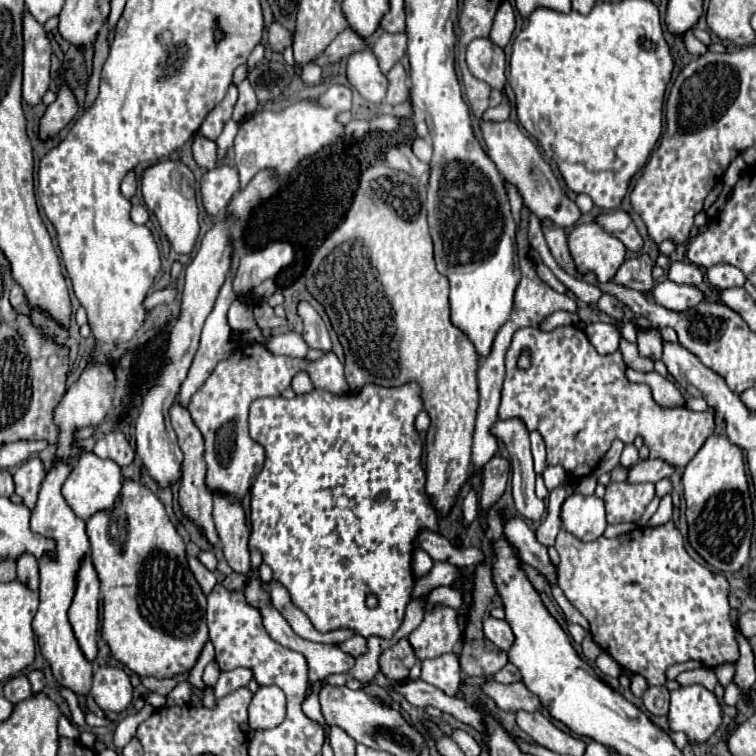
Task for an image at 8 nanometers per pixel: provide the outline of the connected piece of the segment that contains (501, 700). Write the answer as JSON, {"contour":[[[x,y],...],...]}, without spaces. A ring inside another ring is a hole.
{"contour":[[[487,679],[483,685],[481,685],[483,693],[487,697],[491,697],[499,709],[503,711],[509,711],[509,713],[517,713],[517,711],[537,711],[541,701],[537,695],[533,695],[521,681],[519,683],[511,683],[511,685],[503,685],[503,683],[497,683],[495,679]]]}

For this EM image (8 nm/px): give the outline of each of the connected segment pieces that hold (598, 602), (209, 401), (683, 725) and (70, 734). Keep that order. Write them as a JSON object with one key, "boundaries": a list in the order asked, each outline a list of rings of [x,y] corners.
{"boundaries":[[[[673,521],[659,527],[639,527],[615,539],[599,537],[593,543],[583,543],[561,529],[555,549],[561,557],[557,583],[571,605],[587,617],[595,643],[623,669],[643,675],[649,685],[665,685],[665,669],[673,663],[701,659],[705,667],[717,667],[739,659],[739,647],[729,623],[729,583],[721,573],[713,573],[687,553],[683,535]]],[[[239,343],[227,359],[217,363],[207,381],[193,393],[189,401],[189,411],[195,425],[205,437],[207,487],[211,491],[219,491],[229,499],[239,499],[251,489],[251,483],[255,479],[255,465],[263,465],[265,449],[249,437],[249,405],[259,397],[281,395],[289,387],[293,375],[303,369],[311,373],[311,381],[317,389],[335,395],[345,395],[349,391],[343,375],[343,365],[335,357],[335,353],[327,353],[319,361],[307,363],[305,359],[273,355],[261,343]]],[[[689,685],[671,691],[669,727],[687,733],[691,743],[707,741],[723,721],[719,699],[703,685]]],[[[61,715],[58,722],[58,734],[69,739],[77,739],[80,732],[74,724],[72,724],[70,719]]]]}

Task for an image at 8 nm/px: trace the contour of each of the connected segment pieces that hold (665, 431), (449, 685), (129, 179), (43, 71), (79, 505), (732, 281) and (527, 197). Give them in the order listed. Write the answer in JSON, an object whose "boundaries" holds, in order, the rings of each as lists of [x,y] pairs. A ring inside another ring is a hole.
{"boundaries":[[[[537,327],[519,329],[507,351],[505,363],[507,377],[503,383],[499,417],[521,417],[529,431],[539,431],[547,445],[547,465],[561,465],[571,481],[591,475],[615,439],[629,445],[637,435],[643,437],[643,443],[649,449],[649,458],[663,459],[673,467],[685,467],[715,429],[713,411],[695,413],[685,407],[661,407],[655,403],[649,385],[633,385],[627,381],[621,351],[599,355],[579,327],[557,327],[549,333]],[[523,349],[527,349],[531,357],[529,369],[515,367],[515,357],[519,357]]],[[[445,653],[433,659],[421,661],[421,679],[429,685],[439,687],[449,697],[457,695],[461,685],[461,669],[455,653]]],[[[131,171],[131,173],[125,175],[125,179],[123,179],[123,183],[121,183],[121,193],[123,193],[127,199],[131,199],[131,197],[135,195],[135,191],[137,191],[137,177],[135,177],[135,171]]],[[[23,11],[23,99],[29,105],[37,105],[49,89],[49,65],[51,43],[41,23]]],[[[85,451],[79,455],[77,463],[73,465],[73,471],[69,473],[69,477],[63,483],[63,497],[65,497],[67,505],[75,511],[77,517],[89,519],[93,513],[111,509],[115,505],[117,495],[121,491],[121,481],[123,481],[121,467],[115,465],[115,461],[101,459],[101,457],[95,457],[95,453]]],[[[713,265],[705,273],[707,273],[707,279],[711,281],[711,285],[715,285],[717,289],[743,287],[743,283],[745,283],[745,275],[733,265]]],[[[481,119],[481,133],[483,133],[483,141],[487,145],[487,155],[497,165],[503,179],[507,179],[509,183],[513,183],[519,189],[523,203],[539,217],[539,221],[549,219],[555,227],[561,227],[561,229],[573,227],[579,221],[579,217],[581,217],[579,207],[565,195],[565,191],[561,191],[557,177],[553,175],[547,161],[541,157],[537,145],[521,131],[521,127],[517,123]]]]}

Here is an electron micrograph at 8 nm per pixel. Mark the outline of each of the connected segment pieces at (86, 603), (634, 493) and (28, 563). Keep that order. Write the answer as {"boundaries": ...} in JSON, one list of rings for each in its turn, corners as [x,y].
{"boundaries":[[[[85,557],[79,569],[77,591],[69,609],[69,621],[83,655],[89,661],[95,661],[99,629],[99,577],[93,569],[91,557]]],[[[611,483],[605,493],[607,523],[639,521],[645,507],[655,497],[653,483]]],[[[29,553],[17,559],[17,579],[23,581],[31,591],[39,589],[39,565],[37,559],[31,557]]]]}

